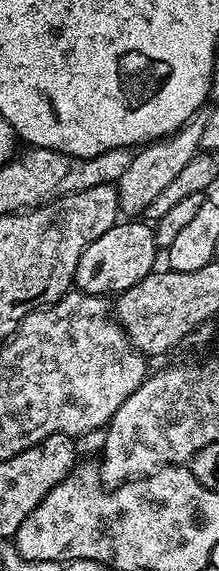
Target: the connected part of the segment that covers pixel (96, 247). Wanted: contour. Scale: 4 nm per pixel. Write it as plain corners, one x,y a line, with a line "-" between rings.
137,218
125,223
129,224
113,224
107,234
99,234
99,238
95,238
95,242
91,242
83,250
73,279
74,285
80,291
109,298
114,294
126,292
154,271
156,264
153,263
157,260
159,249
157,240
153,237
153,228

